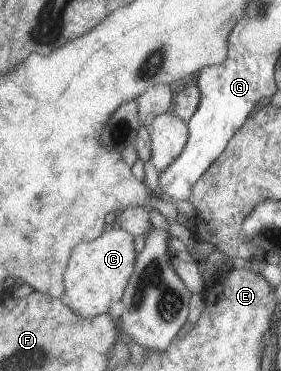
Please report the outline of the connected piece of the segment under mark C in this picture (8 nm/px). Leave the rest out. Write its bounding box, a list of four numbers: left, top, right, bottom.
[64,225,139,318]

